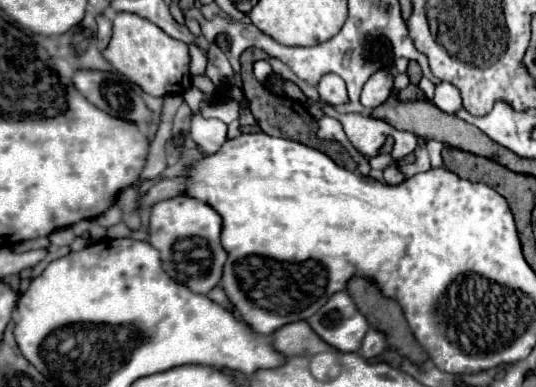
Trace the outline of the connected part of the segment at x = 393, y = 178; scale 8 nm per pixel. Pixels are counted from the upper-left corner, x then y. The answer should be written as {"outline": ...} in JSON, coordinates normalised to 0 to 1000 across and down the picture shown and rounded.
{"outline":[[[722,429],[722,434],[715,439],[715,460],[718,460],[718,470],[722,470],[722,475],[729,475],[729,481],[748,475],[748,470],[756,465],[752,444],[744,439],[744,429]]]}

